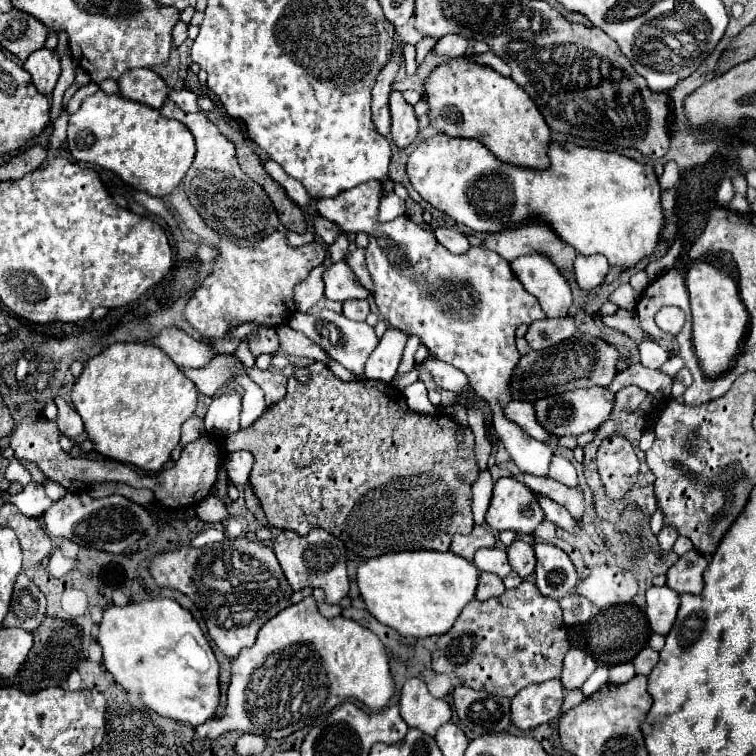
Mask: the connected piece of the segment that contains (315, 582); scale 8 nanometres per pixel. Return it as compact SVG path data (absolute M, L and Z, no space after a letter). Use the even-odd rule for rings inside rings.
M314 528L306 536L282 530L280 536L274 540L274 552L292 590L302 590L306 586L312 588L320 586L326 592L326 604L338 604L348 594L350 580L346 568L346 546L326 530Z

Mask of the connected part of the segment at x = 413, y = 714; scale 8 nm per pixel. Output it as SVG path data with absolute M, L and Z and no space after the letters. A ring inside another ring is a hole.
M410 678L400 694L400 714L408 726L436 736L438 728L450 722L452 710L446 700L434 698L422 680Z

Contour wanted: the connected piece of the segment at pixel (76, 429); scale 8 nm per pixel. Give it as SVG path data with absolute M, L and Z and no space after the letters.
M54 398L56 406L58 406L58 428L64 436L68 436L68 440L72 444L78 444L78 436L84 432L84 424L82 418L78 416L76 410L72 410L62 398Z

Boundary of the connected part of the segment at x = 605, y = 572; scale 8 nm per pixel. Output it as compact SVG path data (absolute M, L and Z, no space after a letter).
M600 566L594 568L592 574L582 580L576 590L598 608L610 608L616 604L630 604L638 592L638 580L628 570Z

